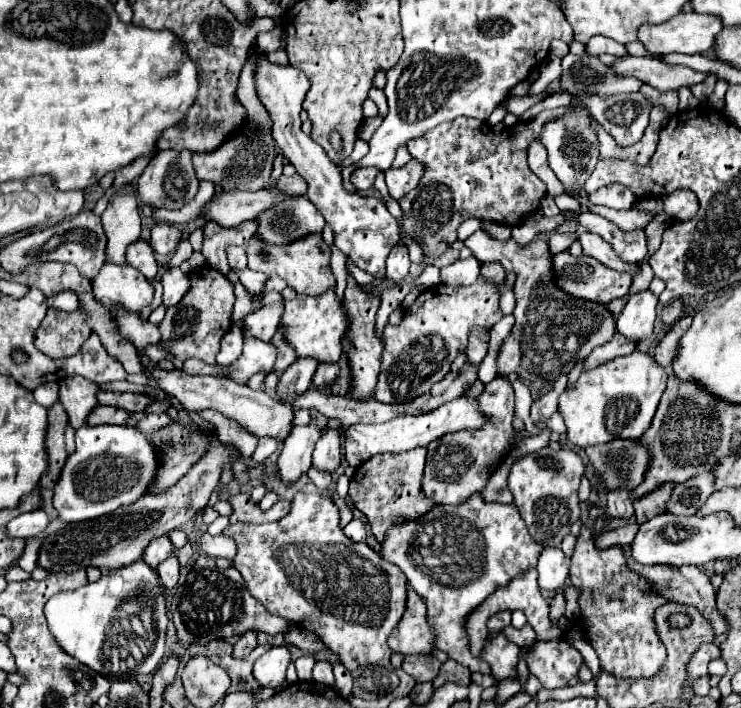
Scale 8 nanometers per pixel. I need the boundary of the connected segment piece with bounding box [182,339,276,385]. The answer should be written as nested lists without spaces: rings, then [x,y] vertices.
[[[244,339],[242,355],[230,365],[206,365],[200,359],[186,359],[182,371],[188,375],[212,375],[212,377],[228,377],[240,385],[248,385],[250,377],[256,373],[268,373],[274,367],[276,349],[272,343],[264,343],[260,339]]]

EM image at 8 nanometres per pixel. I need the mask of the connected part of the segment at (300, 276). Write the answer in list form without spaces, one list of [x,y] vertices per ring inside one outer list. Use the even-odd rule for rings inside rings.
[[[318,233],[298,239],[284,247],[272,247],[252,237],[246,245],[246,253],[248,253],[248,267],[252,271],[262,271],[266,275],[278,275],[284,281],[288,281],[288,287],[292,287],[296,293],[320,295],[322,291],[328,291],[336,285],[332,269],[330,269],[330,247],[324,243],[322,235]]]

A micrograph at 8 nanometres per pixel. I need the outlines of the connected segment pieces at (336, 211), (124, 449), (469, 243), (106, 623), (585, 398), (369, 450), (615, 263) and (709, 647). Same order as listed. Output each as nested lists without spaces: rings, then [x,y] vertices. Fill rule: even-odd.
[[[264,53],[262,57],[258,57],[256,93],[262,99],[264,107],[268,107],[268,115],[272,115],[272,137],[276,139],[282,153],[296,167],[296,171],[308,183],[306,197],[322,211],[326,223],[334,231],[334,245],[348,257],[348,261],[352,261],[356,267],[364,269],[374,277],[386,277],[386,257],[390,249],[400,240],[399,225],[388,213],[382,199],[374,195],[360,195],[358,191],[348,193],[342,185],[340,167],[328,159],[328,155],[320,145],[316,145],[308,135],[302,133],[300,111],[308,87],[310,87],[308,77],[300,69],[292,65],[282,67],[270,63],[270,59]]]
[[[84,425],[76,429],[76,451],[68,455],[64,471],[60,471],[60,479],[54,487],[52,503],[58,511],[58,519],[64,523],[96,519],[122,505],[134,503],[146,493],[156,477],[156,455],[156,449],[134,427]]]
[[[482,229],[472,233],[464,245],[480,263],[500,263],[508,271],[516,271],[516,307],[514,327],[504,339],[498,351],[498,375],[518,373],[520,379],[552,383],[560,375],[568,375],[570,369],[598,345],[604,345],[614,335],[614,317],[600,303],[574,299],[560,291],[554,281],[550,251],[546,243],[520,245],[514,239],[498,241],[486,235]]]
[[[136,561],[132,565],[114,569],[110,573],[102,573],[102,577],[98,581],[88,583],[80,589],[58,593],[58,595],[50,597],[50,601],[44,607],[44,613],[48,619],[48,629],[68,655],[76,657],[80,663],[88,665],[90,669],[98,671],[100,675],[108,677],[110,681],[114,681],[114,679],[126,681],[126,679],[134,679],[138,675],[148,675],[148,673],[156,671],[156,667],[160,663],[160,657],[154,657],[154,661],[150,661],[152,659],[150,655],[154,655],[154,647],[156,647],[150,643],[150,639],[156,639],[156,637],[150,635],[148,639],[144,639],[146,645],[142,645],[144,649],[140,649],[140,647],[136,647],[136,641],[132,641],[136,635],[134,633],[132,635],[116,633],[118,627],[116,627],[116,621],[112,621],[112,619],[116,617],[120,603],[124,599],[130,599],[134,595],[148,595],[148,599],[152,599],[152,609],[158,609],[158,615],[154,615],[158,625],[166,625],[168,613],[164,607],[162,583],[158,579],[158,587],[156,587],[156,579],[158,579],[156,569],[148,567],[144,561]],[[140,587],[142,587],[142,593],[140,593]],[[128,637],[130,637],[130,641],[128,641]]]
[[[644,351],[616,357],[580,375],[574,387],[568,387],[558,399],[558,411],[566,425],[566,437],[572,445],[586,449],[590,445],[614,439],[638,439],[650,427],[660,397],[666,389],[666,371]]]
[[[458,397],[454,401],[444,403],[442,407],[426,413],[426,415],[416,415],[416,417],[400,417],[392,419],[388,423],[380,425],[352,425],[346,429],[344,435],[344,457],[350,467],[358,467],[364,461],[372,459],[374,455],[380,453],[404,453],[416,447],[428,447],[430,441],[438,439],[440,435],[452,433],[452,431],[462,431],[462,429],[474,429],[482,427],[486,419],[478,413],[478,403],[476,399],[470,397]]]
[[[584,233],[580,237],[580,243],[584,247],[584,255],[590,255],[590,257],[598,259],[600,263],[604,263],[606,267],[610,267],[614,271],[624,271],[624,273],[630,273],[630,275],[636,275],[640,271],[640,265],[638,263],[624,263],[612,251],[612,247],[608,247],[608,243],[604,243],[604,239],[600,239],[600,235]]]
[[[707,643],[702,645],[691,657],[688,671],[692,677],[702,677],[708,673],[708,663],[712,659],[720,659],[720,645],[718,643]]]

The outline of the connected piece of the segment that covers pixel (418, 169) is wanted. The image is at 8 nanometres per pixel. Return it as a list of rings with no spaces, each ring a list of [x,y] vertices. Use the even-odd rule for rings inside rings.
[[[412,159],[402,169],[388,169],[384,175],[386,175],[386,185],[388,185],[390,197],[396,201],[400,197],[404,197],[408,191],[412,191],[418,185],[422,173],[424,173],[424,165],[418,163],[416,159]]]

